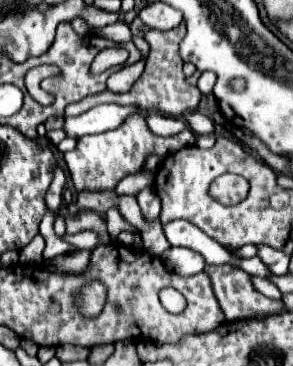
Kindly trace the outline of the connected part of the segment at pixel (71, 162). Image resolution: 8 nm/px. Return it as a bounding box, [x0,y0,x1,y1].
[64,115,195,193]

